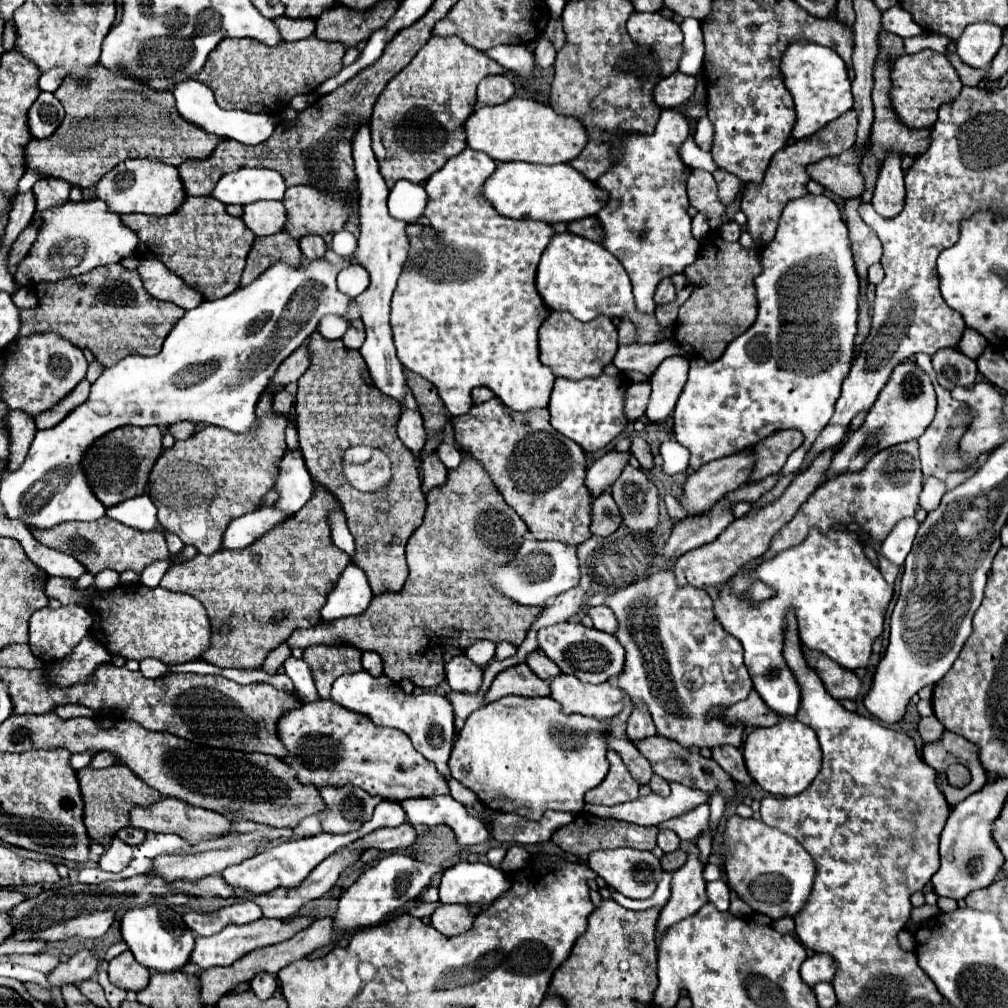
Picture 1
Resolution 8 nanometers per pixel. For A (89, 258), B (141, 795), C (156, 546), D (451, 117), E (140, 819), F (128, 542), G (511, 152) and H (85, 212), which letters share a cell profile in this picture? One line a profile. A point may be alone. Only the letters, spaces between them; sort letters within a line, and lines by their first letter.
A H
B
C F
D
E
G

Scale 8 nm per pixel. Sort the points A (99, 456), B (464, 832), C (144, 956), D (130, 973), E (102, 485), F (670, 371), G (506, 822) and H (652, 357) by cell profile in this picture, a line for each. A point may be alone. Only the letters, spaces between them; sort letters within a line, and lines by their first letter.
A E
B
C
D
F
G
H

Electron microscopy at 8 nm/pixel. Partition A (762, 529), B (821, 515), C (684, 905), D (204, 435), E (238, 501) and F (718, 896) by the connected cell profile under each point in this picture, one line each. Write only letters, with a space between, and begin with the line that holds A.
A
B
C
D E
F

